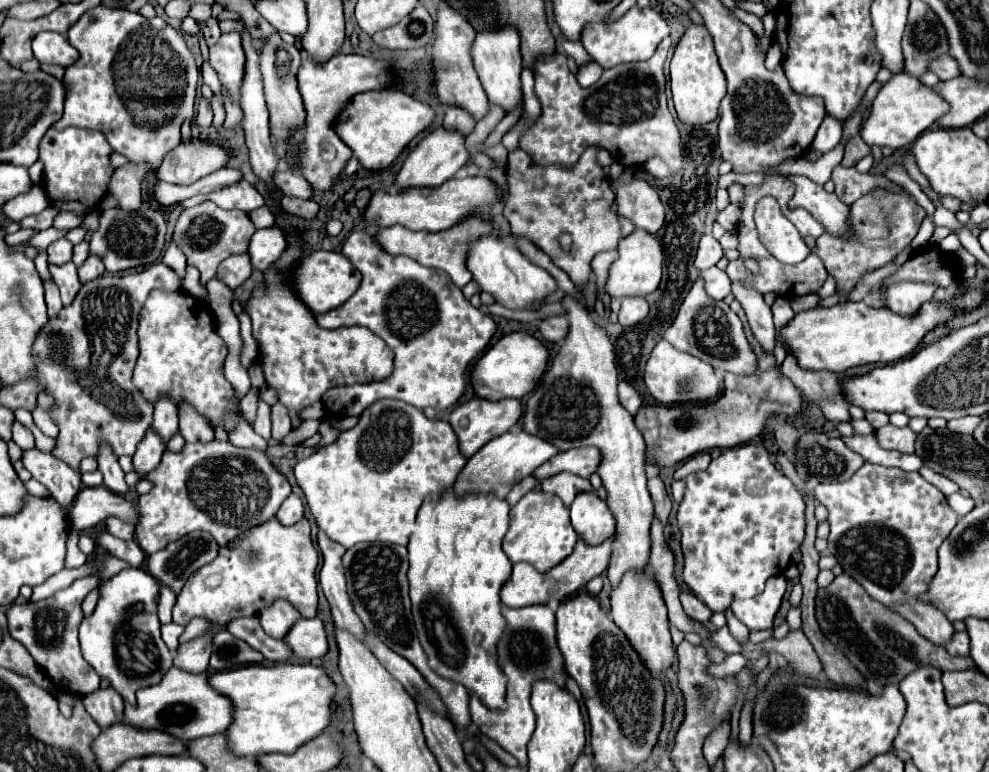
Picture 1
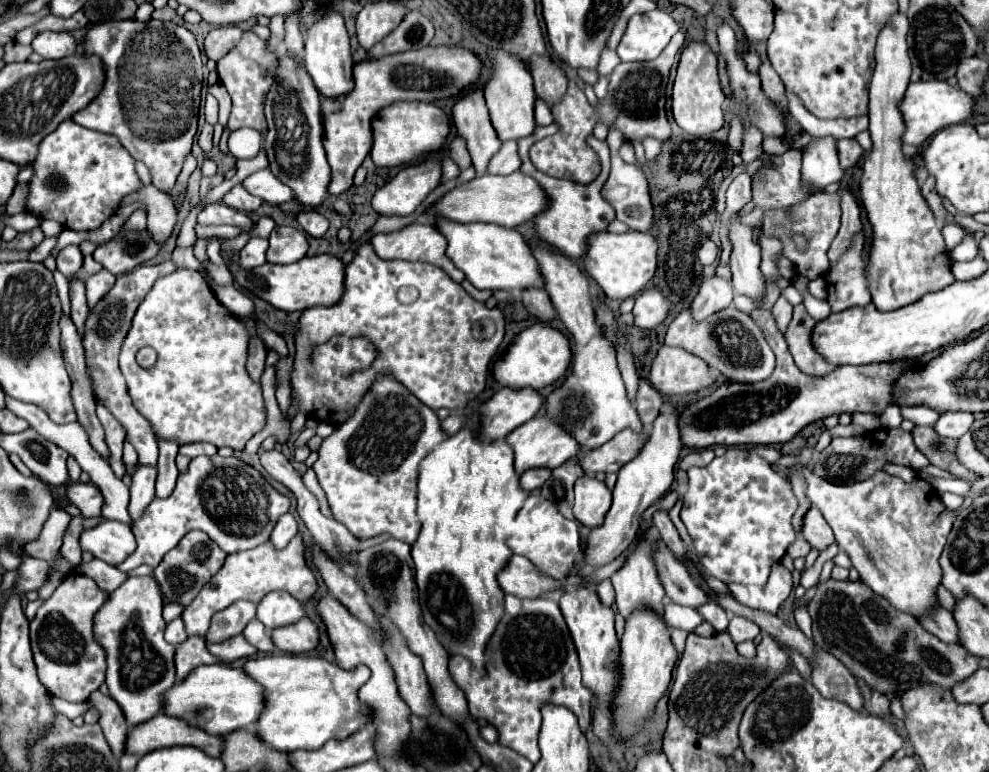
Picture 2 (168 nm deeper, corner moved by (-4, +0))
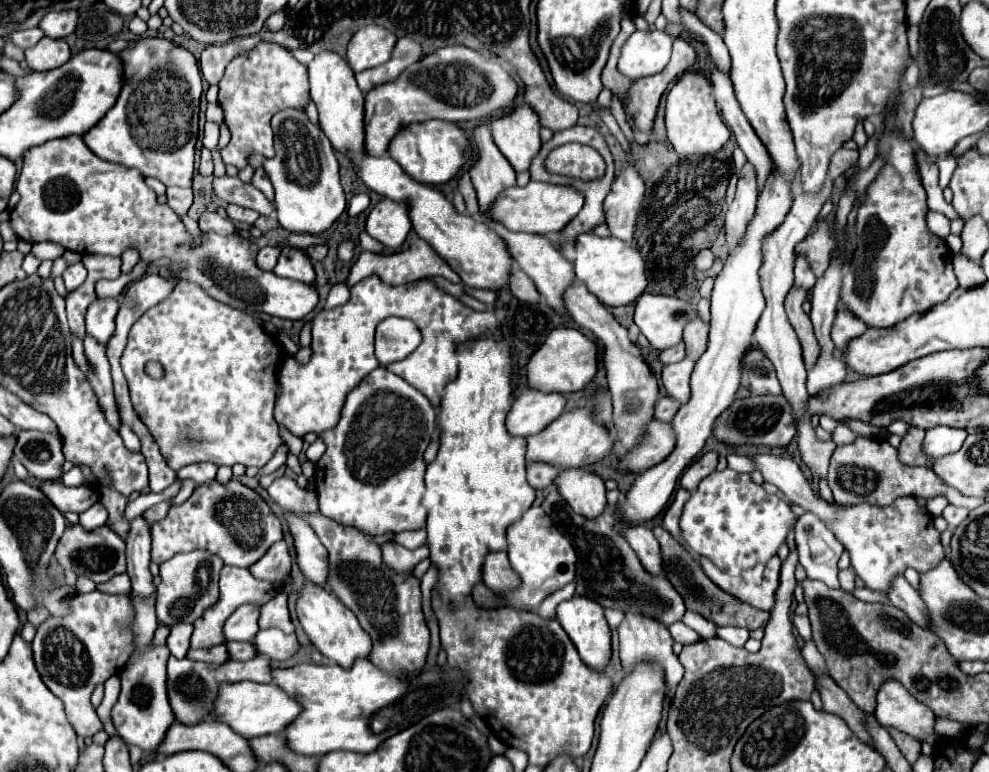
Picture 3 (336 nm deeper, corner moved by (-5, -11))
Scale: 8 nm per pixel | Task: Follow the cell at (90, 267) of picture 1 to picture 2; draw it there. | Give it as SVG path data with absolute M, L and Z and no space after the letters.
M101 270L101 272L97 272L85 280L89 308L93 308L113 288L113 282L115 282L115 276L109 274L107 270Z

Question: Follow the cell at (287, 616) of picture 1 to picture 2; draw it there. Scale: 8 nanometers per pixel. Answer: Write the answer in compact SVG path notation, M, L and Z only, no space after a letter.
M269 592L257 606L257 618L269 628L279 628L293 624L303 618L301 602L297 602L289 592Z

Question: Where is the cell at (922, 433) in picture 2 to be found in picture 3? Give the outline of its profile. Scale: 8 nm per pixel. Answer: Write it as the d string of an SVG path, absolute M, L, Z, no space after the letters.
M912 427L908 431L908 435L902 439L900 447L898 447L898 457L906 463L906 465L922 465L922 467L932 467L932 459L928 459L922 453L922 437L924 437L924 429Z

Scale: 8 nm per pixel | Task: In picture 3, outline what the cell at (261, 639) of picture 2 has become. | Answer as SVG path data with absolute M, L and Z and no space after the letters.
M226 643L226 647L230 647L230 657L238 659L238 661L246 661L258 655L256 647L252 643Z

